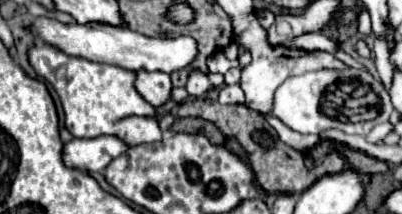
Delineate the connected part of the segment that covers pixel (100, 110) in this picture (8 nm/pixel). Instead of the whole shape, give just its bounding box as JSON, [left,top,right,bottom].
[29,45,161,147]

